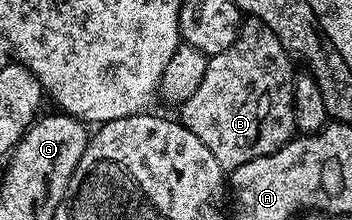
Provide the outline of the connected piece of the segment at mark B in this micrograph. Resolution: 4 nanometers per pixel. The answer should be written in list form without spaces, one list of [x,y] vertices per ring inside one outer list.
[[[245,19],[232,45],[222,54],[207,57],[207,61],[198,90],[179,105],[178,119],[202,138],[221,168],[233,170],[251,159],[274,154],[293,139],[294,82],[298,72],[270,26]]]

